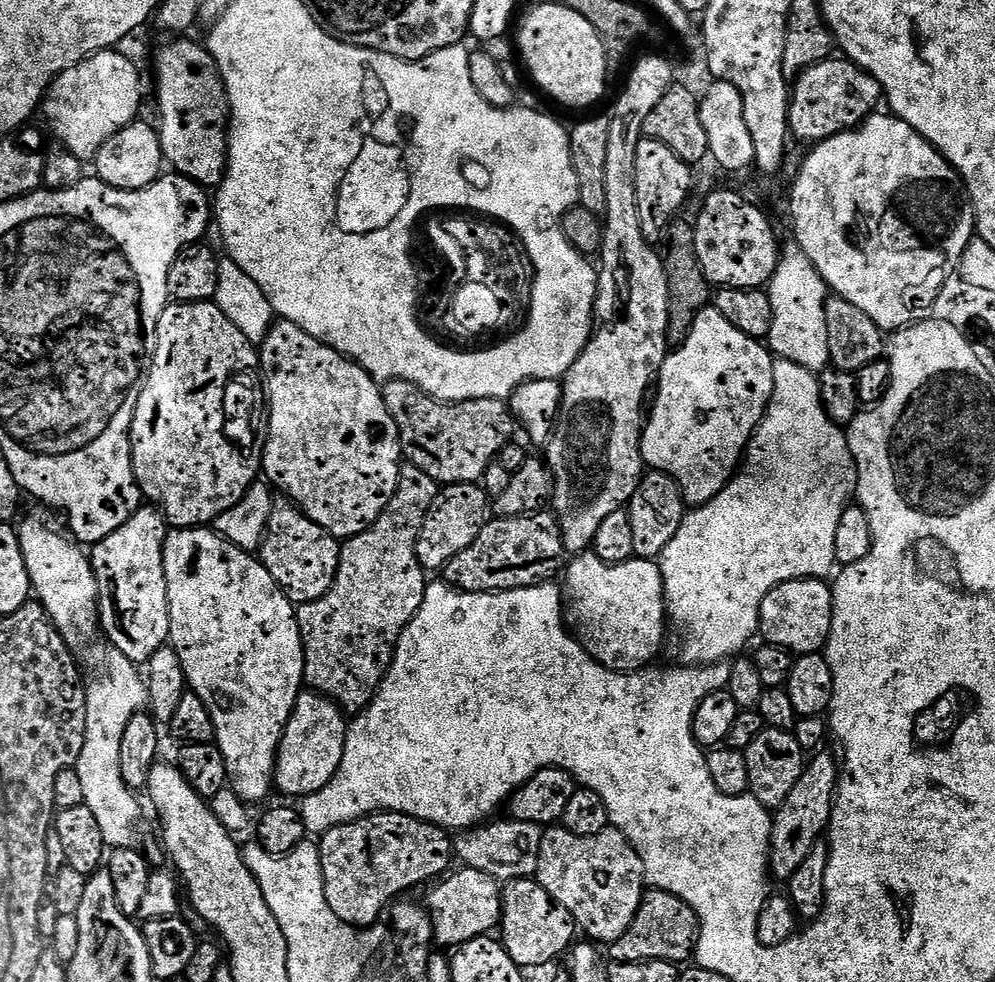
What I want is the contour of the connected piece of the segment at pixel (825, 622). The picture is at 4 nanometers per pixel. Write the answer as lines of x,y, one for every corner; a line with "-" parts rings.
827,579
782,582
762,598
759,635
763,643
784,648
796,656
823,653
828,646
831,625
832,589

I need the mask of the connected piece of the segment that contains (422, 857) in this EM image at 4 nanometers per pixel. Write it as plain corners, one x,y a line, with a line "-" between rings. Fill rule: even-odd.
373,812
372,815
349,824
334,826
334,830
319,837
318,843
326,902
330,902
330,910
334,910
334,914
338,914
342,922
359,929
373,927
379,921
376,919
383,912
385,915
393,901
411,893
408,892
411,888
416,888
427,880
435,881
443,877
454,864
453,837
437,824
428,824
424,820
407,816
405,812

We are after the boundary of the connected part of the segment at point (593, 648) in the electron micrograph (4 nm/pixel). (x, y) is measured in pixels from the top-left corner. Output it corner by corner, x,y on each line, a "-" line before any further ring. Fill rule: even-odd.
589,550
573,555
563,569
563,576
564,622
577,642
611,672
647,669
664,644
666,605
659,563
633,558
607,564

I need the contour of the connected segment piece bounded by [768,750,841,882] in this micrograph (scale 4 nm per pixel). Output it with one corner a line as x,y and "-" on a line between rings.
828,750
815,753
805,763
802,778
798,778
794,790
790,790
786,802
782,802
782,806
775,809
772,816
772,846
768,849
768,867
775,879
777,876
781,882
787,882
798,870
798,866
806,861
806,856
815,844
829,831
840,774
837,757
835,760

